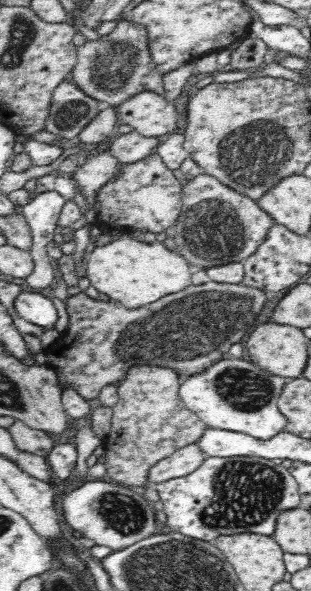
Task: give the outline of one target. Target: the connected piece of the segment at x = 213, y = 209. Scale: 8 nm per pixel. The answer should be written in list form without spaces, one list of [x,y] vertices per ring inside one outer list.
[[[202,172],[182,190],[182,212],[176,220],[176,253],[197,270],[243,262],[262,245],[274,219],[254,199]]]

